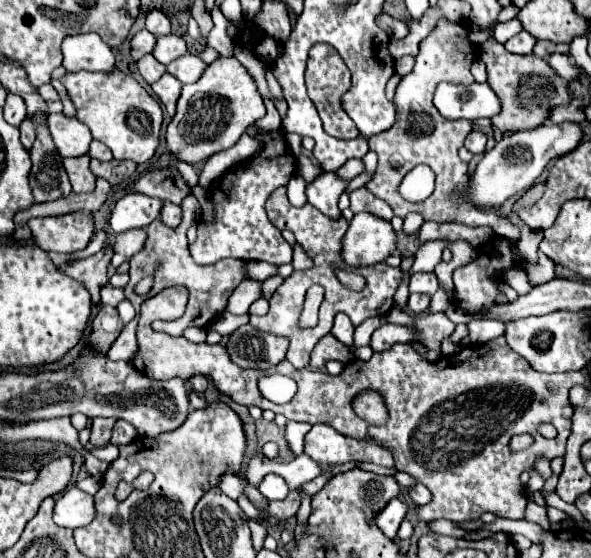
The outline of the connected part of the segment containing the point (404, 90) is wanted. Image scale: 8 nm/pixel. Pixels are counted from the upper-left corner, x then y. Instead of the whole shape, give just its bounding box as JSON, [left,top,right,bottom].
[366,18,520,242]

